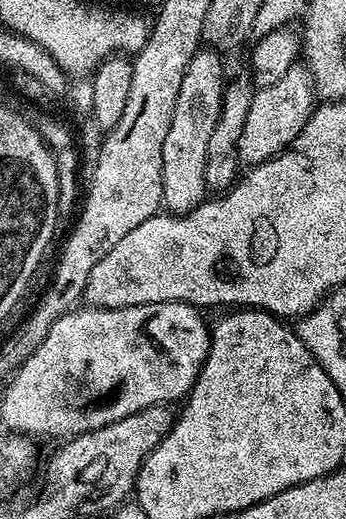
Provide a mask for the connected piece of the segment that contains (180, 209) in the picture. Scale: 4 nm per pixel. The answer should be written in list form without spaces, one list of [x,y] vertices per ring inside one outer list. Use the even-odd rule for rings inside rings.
[[[214,49],[196,51],[189,61],[185,77],[181,77],[181,89],[177,89],[173,121],[169,121],[169,133],[165,133],[165,145],[161,145],[162,204],[172,214],[187,214],[209,195],[205,181],[205,152],[213,134],[213,125],[217,125],[221,113],[225,86],[223,59],[224,56]]]

